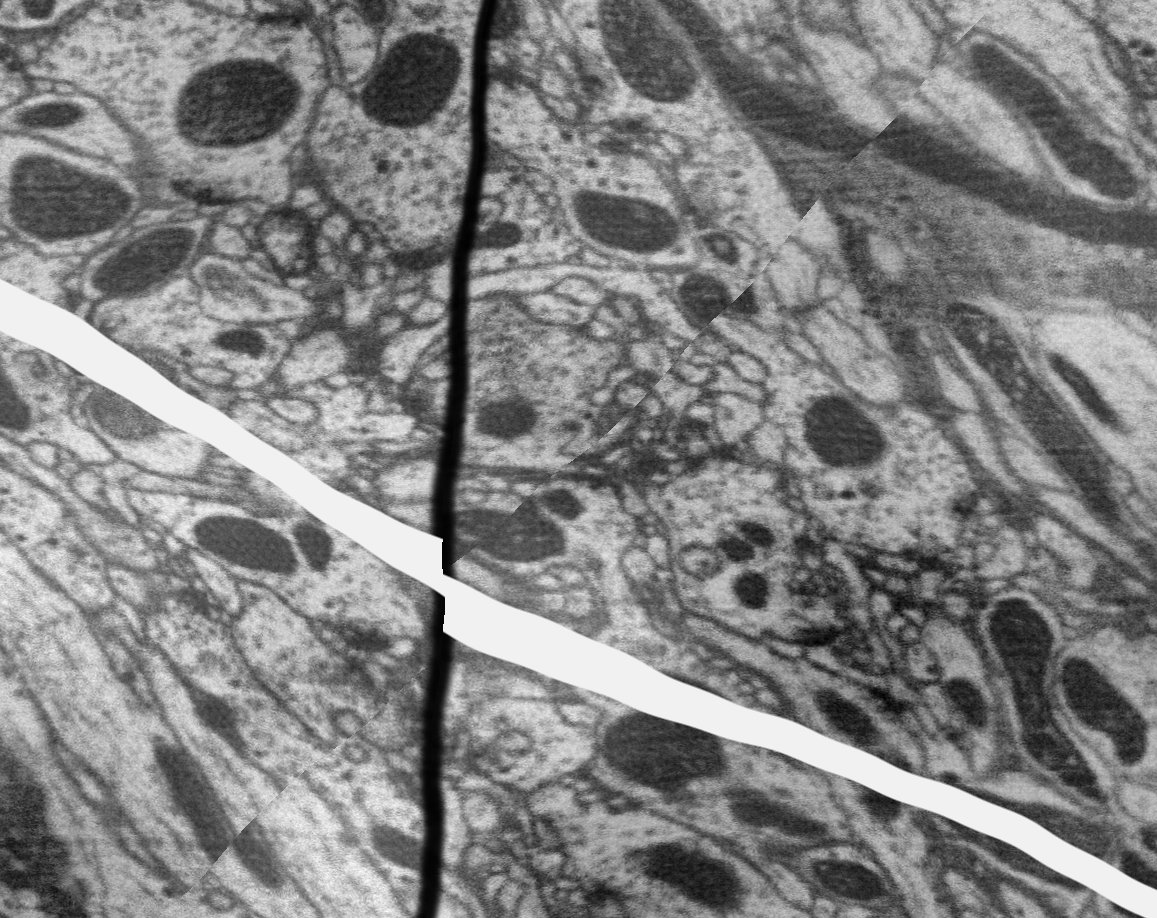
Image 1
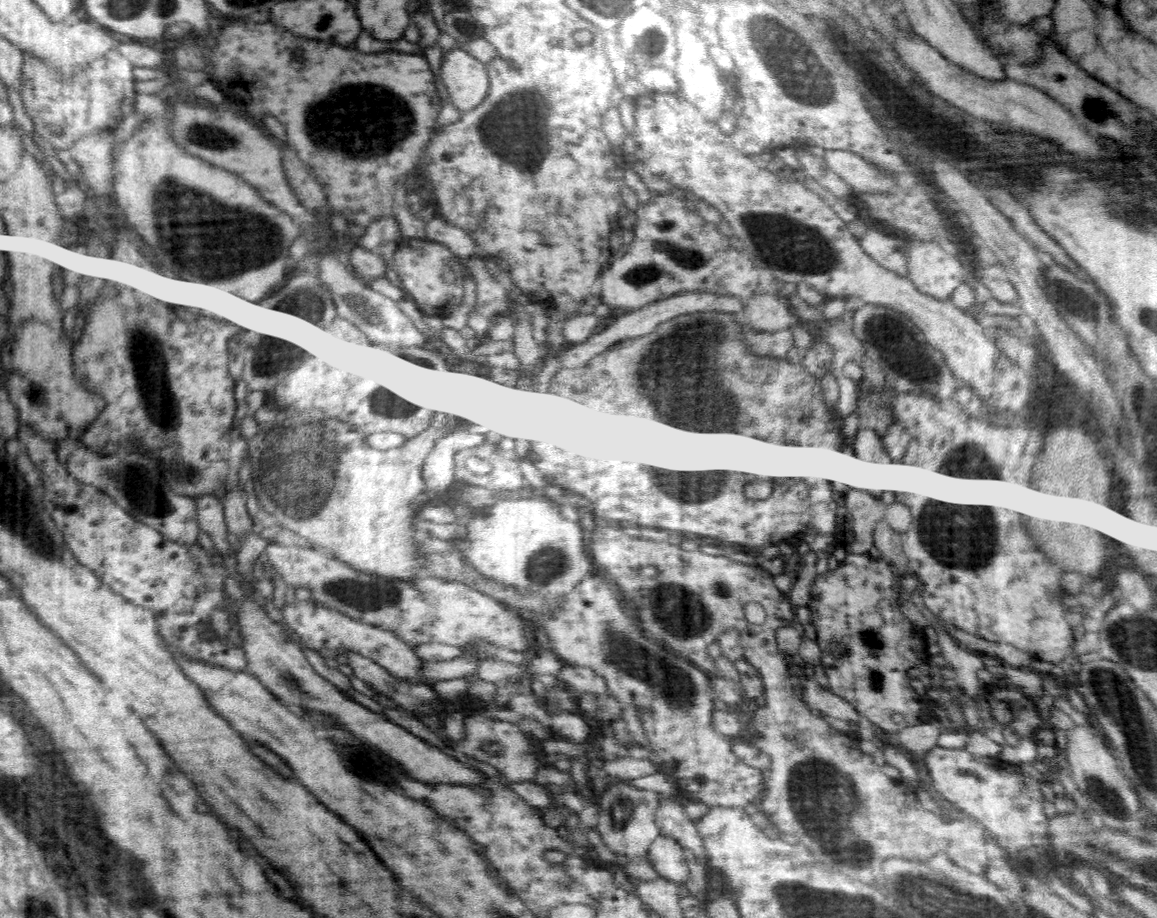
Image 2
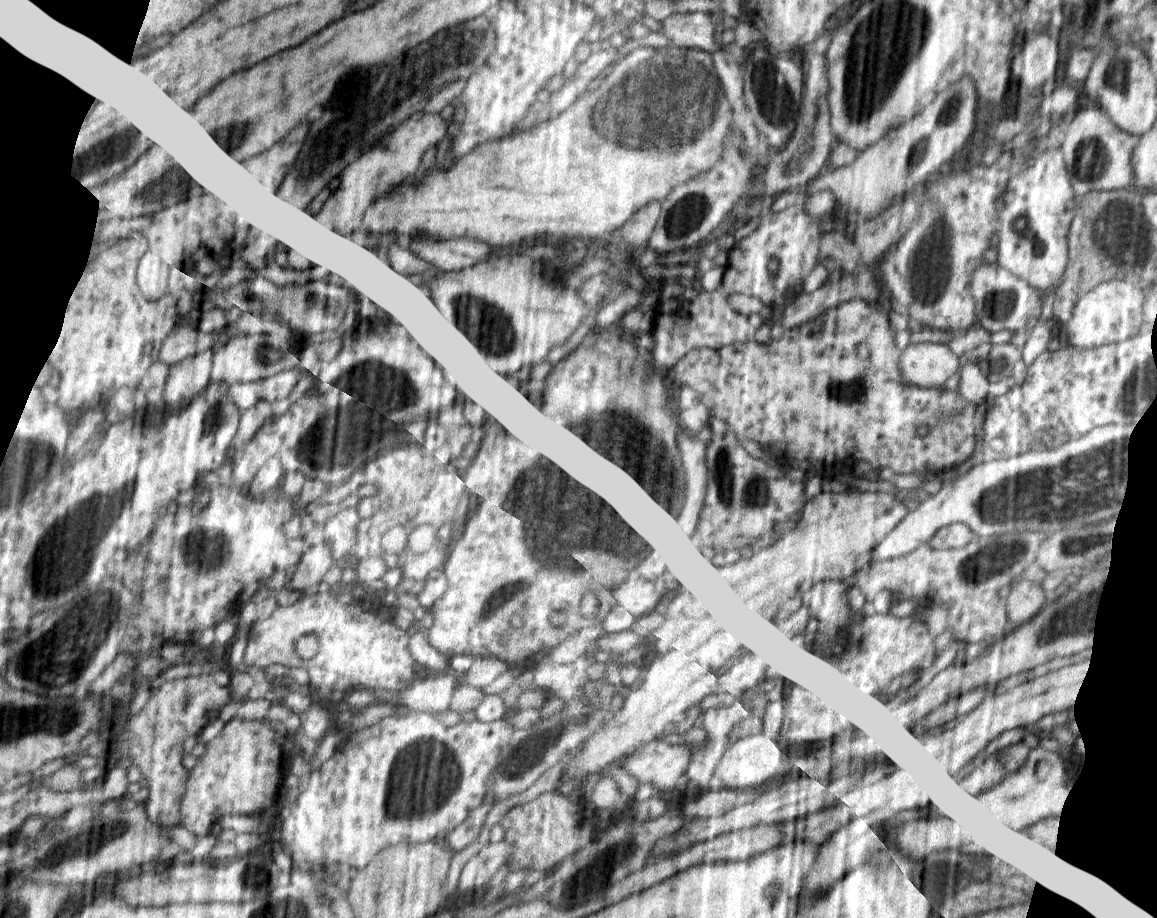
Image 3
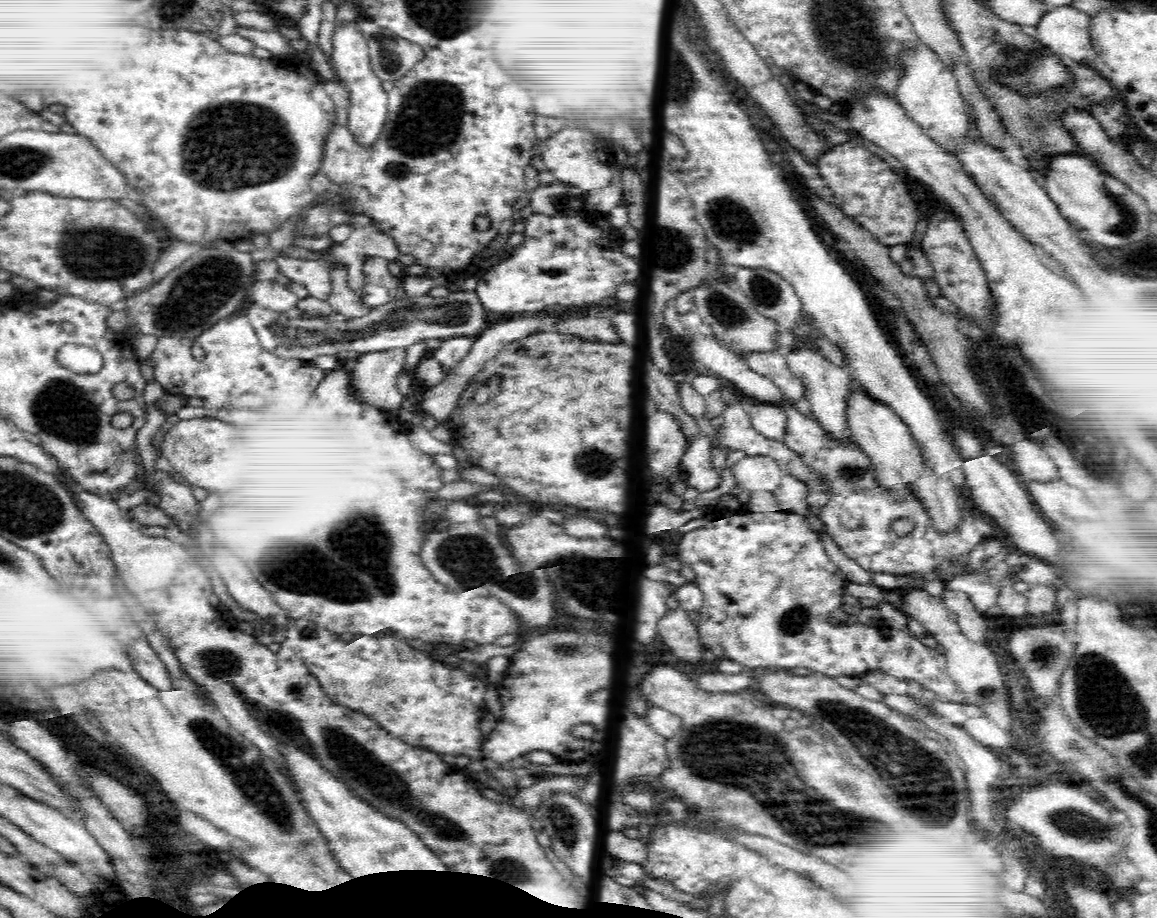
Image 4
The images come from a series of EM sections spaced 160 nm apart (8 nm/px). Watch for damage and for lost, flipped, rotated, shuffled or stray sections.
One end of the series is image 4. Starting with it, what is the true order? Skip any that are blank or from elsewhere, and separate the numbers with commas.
4, 1, 2, 3

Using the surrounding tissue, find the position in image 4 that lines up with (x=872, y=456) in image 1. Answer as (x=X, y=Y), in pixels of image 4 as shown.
(x=904, y=498)

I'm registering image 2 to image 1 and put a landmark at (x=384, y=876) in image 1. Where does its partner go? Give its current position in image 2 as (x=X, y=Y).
(x=528, y=898)

